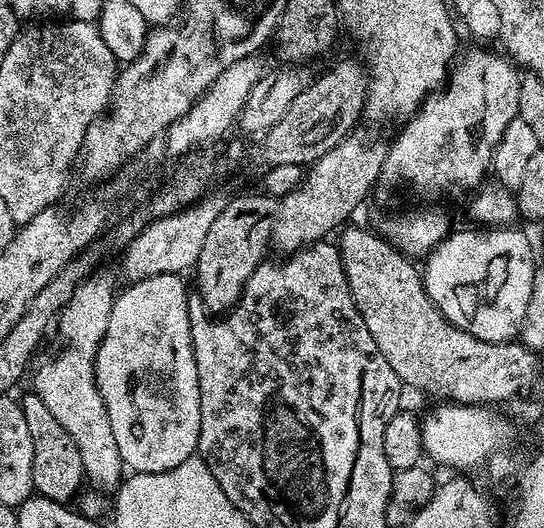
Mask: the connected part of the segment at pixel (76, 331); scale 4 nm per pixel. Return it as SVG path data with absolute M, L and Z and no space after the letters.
M98 270L82 281L72 294L72 298L62 308L56 321L56 330L66 336L62 348L51 356L37 361L34 372L33 395L41 398L49 412L72 434L76 450L80 450L80 462L87 481L103 494L117 489L124 479L124 465L116 438L112 435L112 422L108 422L108 410L100 398L100 390L94 381L94 356L98 353L98 343L108 330L112 306L116 299L114 280L108 273Z

